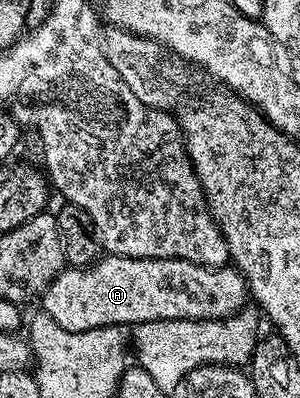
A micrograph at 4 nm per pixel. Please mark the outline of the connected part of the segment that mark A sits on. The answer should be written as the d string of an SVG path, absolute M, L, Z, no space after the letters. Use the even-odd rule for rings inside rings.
M107 254L89 266L72 266L62 270L41 295L42 302L42 313L61 324L61 328L69 332L85 332L102 326L131 328L142 322L157 320L227 318L248 305L249 289L242 274L231 264L202 266L184 258L126 258L120 254Z

